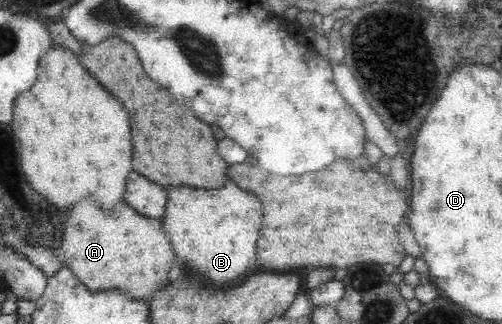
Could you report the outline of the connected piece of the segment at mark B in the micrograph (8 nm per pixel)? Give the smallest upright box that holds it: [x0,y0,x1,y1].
[125,172,263,290]

